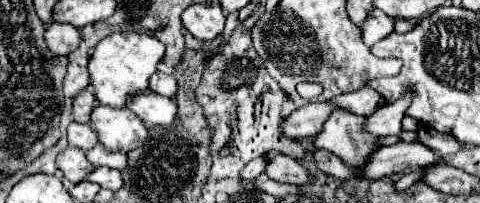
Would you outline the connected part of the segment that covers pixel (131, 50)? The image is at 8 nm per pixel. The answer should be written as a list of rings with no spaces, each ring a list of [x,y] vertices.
[[[112,33],[104,37],[88,59],[90,85],[96,101],[100,105],[124,107],[132,95],[148,89],[148,79],[152,73],[156,73],[156,65],[162,61],[162,57],[164,45],[146,33]]]

